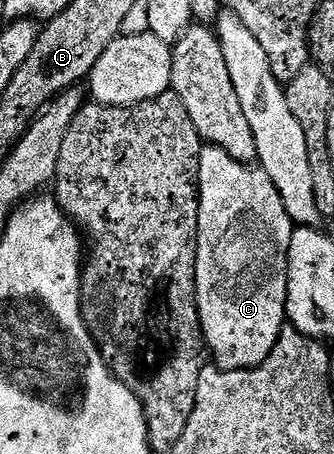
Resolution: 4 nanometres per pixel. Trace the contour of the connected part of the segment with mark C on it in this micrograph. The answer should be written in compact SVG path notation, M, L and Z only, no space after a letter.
M201 146L200 149L200 181L198 184L198 198L200 208L198 209L198 229L196 230L196 304L200 314L200 328L204 334L203 341L217 364L226 371L242 371L253 367L261 367L270 357L274 345L278 341L280 332L286 326L286 312L288 310L288 255L290 241L295 231L290 213L286 213L286 205L282 205L282 197L278 189L274 189L274 181L259 166L247 167L239 163L228 151L220 147Z

